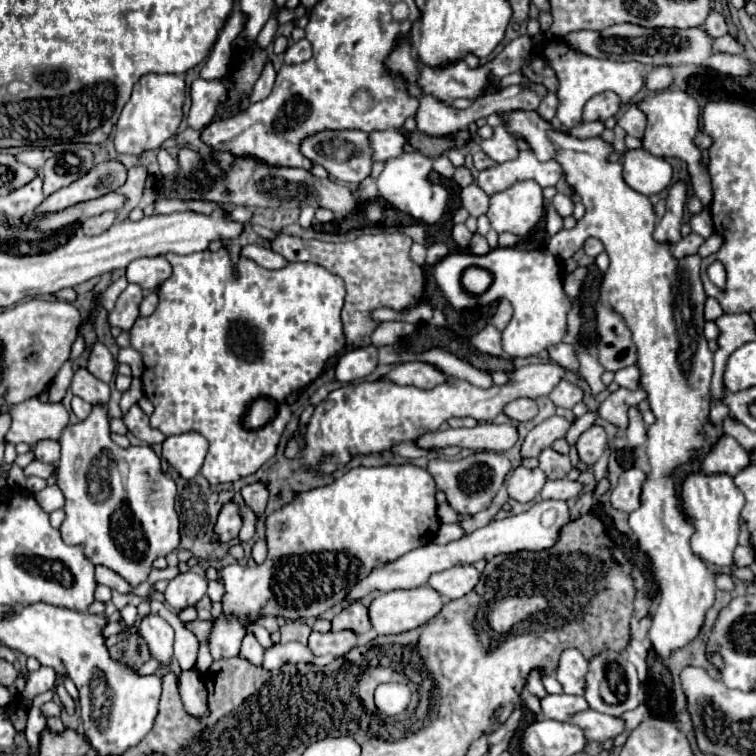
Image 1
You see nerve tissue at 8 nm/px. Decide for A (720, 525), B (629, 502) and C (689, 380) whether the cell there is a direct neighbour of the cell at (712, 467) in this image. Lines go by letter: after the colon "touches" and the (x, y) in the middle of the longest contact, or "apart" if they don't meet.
A: touches (716, 473)
B: apart
C: touches (712, 446)

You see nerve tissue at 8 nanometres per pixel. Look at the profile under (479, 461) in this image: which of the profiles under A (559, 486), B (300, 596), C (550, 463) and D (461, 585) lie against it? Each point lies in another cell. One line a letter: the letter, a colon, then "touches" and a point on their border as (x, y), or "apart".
A: apart
B: touches (431, 475)
C: apart
D: apart

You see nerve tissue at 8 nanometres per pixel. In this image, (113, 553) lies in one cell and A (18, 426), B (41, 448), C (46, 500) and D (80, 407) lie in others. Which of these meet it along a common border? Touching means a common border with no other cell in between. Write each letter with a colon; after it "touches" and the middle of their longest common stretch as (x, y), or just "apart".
A: touches (62, 431)
B: touches (59, 452)
C: touches (63, 494)
D: touches (88, 414)

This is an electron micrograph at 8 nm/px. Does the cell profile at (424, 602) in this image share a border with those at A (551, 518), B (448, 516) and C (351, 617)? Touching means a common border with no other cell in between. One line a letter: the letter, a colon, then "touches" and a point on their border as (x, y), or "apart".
A: touches (404, 588)
B: apart
C: touches (369, 620)

